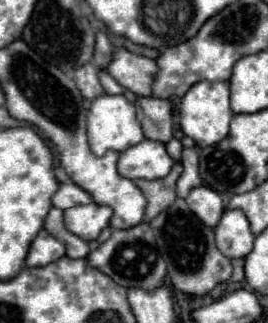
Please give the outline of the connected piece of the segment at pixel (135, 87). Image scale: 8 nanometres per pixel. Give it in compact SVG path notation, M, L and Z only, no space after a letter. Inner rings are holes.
M121 48L115 52L107 72L135 96L151 96L151 84L157 76L157 64L151 58L131 54L129 50Z

